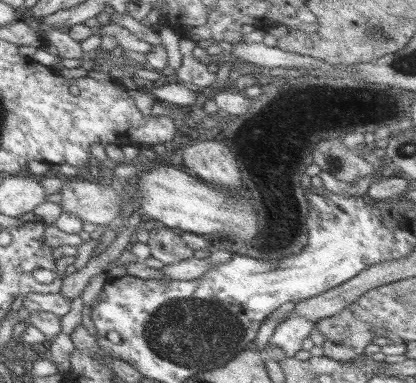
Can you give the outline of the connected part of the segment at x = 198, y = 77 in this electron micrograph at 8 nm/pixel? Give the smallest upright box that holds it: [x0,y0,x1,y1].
[173,37,216,92]

